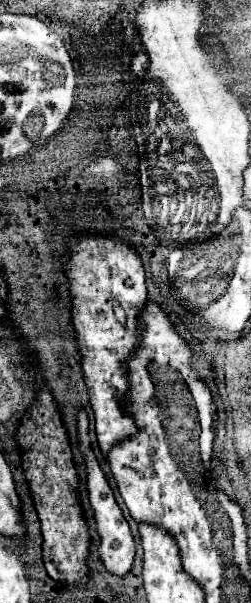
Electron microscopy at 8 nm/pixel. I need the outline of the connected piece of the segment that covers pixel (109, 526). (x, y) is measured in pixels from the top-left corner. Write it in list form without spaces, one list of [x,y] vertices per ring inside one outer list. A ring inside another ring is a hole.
[[[81,409],[77,413],[77,435],[79,435],[79,449],[83,453],[83,459],[85,459],[85,465],[87,465],[87,493],[89,493],[89,503],[93,507],[93,513],[95,513],[95,521],[97,521],[97,531],[99,531],[99,557],[105,565],[105,569],[111,573],[111,575],[117,575],[117,577],[125,577],[131,567],[133,567],[133,559],[135,559],[135,541],[133,541],[133,535],[129,531],[129,525],[113,497],[113,491],[91,451],[91,441],[89,441],[89,419],[87,419],[87,413]]]

